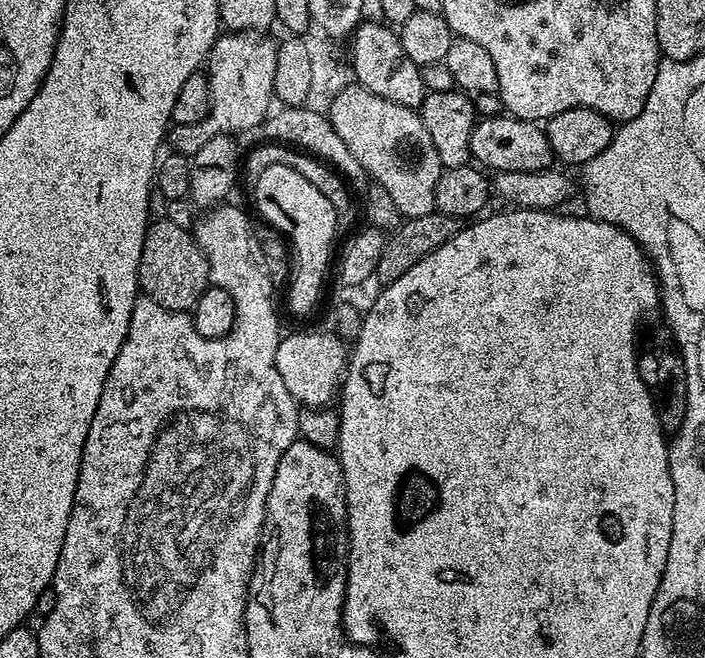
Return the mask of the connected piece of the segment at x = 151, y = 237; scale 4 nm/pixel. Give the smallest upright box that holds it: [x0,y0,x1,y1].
[138,219,210,313]

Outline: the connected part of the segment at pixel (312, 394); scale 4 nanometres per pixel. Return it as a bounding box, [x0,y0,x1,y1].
[277,332,350,408]

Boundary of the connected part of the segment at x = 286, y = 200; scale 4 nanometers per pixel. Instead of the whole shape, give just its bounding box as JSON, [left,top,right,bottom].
[255,164,338,316]

